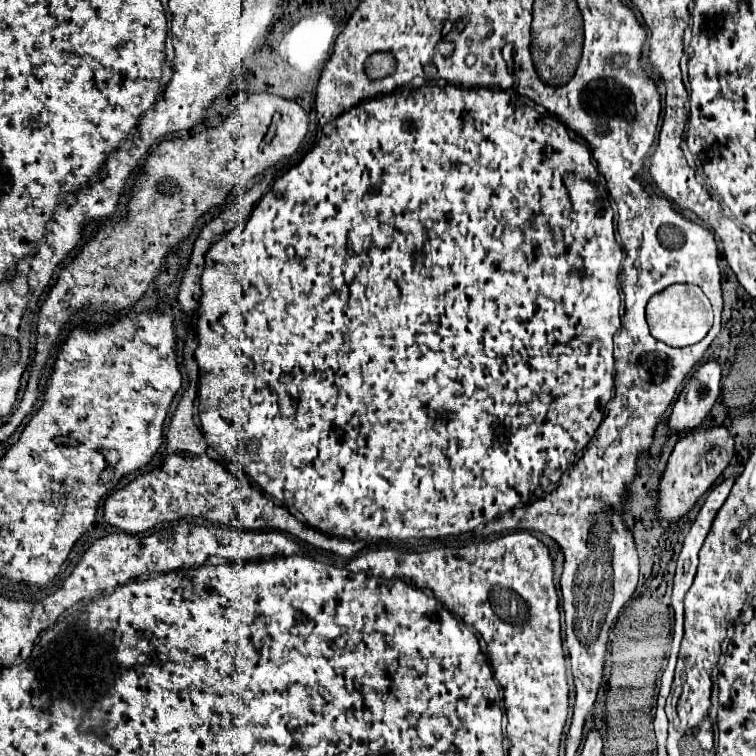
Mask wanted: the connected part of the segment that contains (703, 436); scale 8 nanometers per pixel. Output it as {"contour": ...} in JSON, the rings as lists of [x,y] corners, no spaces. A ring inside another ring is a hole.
{"contour":[[[722,424],[710,428],[696,428],[682,436],[670,456],[670,464],[664,470],[660,480],[660,500],[658,500],[658,518],[668,522],[678,522],[694,502],[716,482],[722,470],[730,464],[734,456],[734,438],[730,436],[728,428]]]}

